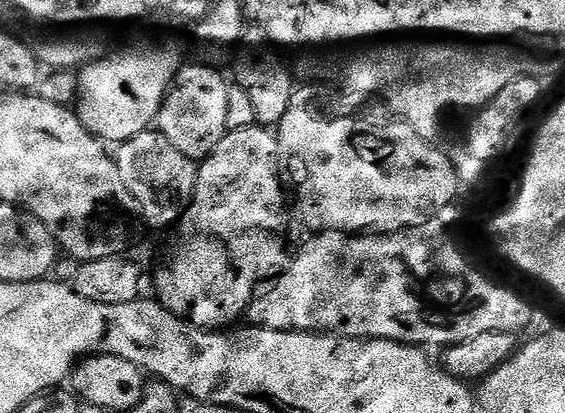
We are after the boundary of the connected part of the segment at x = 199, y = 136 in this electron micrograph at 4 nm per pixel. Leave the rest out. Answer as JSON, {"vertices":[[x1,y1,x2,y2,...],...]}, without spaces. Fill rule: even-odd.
{"vertices":[[181,66,180,72,177,73,172,88,168,90,168,95,160,107,160,114,156,116,155,126,166,137,166,141,170,141,174,149,178,149,178,153,186,153,186,157,194,161,203,161,210,153,214,153,214,149,218,149,222,137,229,132,226,112,230,102,230,83,229,80,224,80,224,71,215,66,188,66]]}

